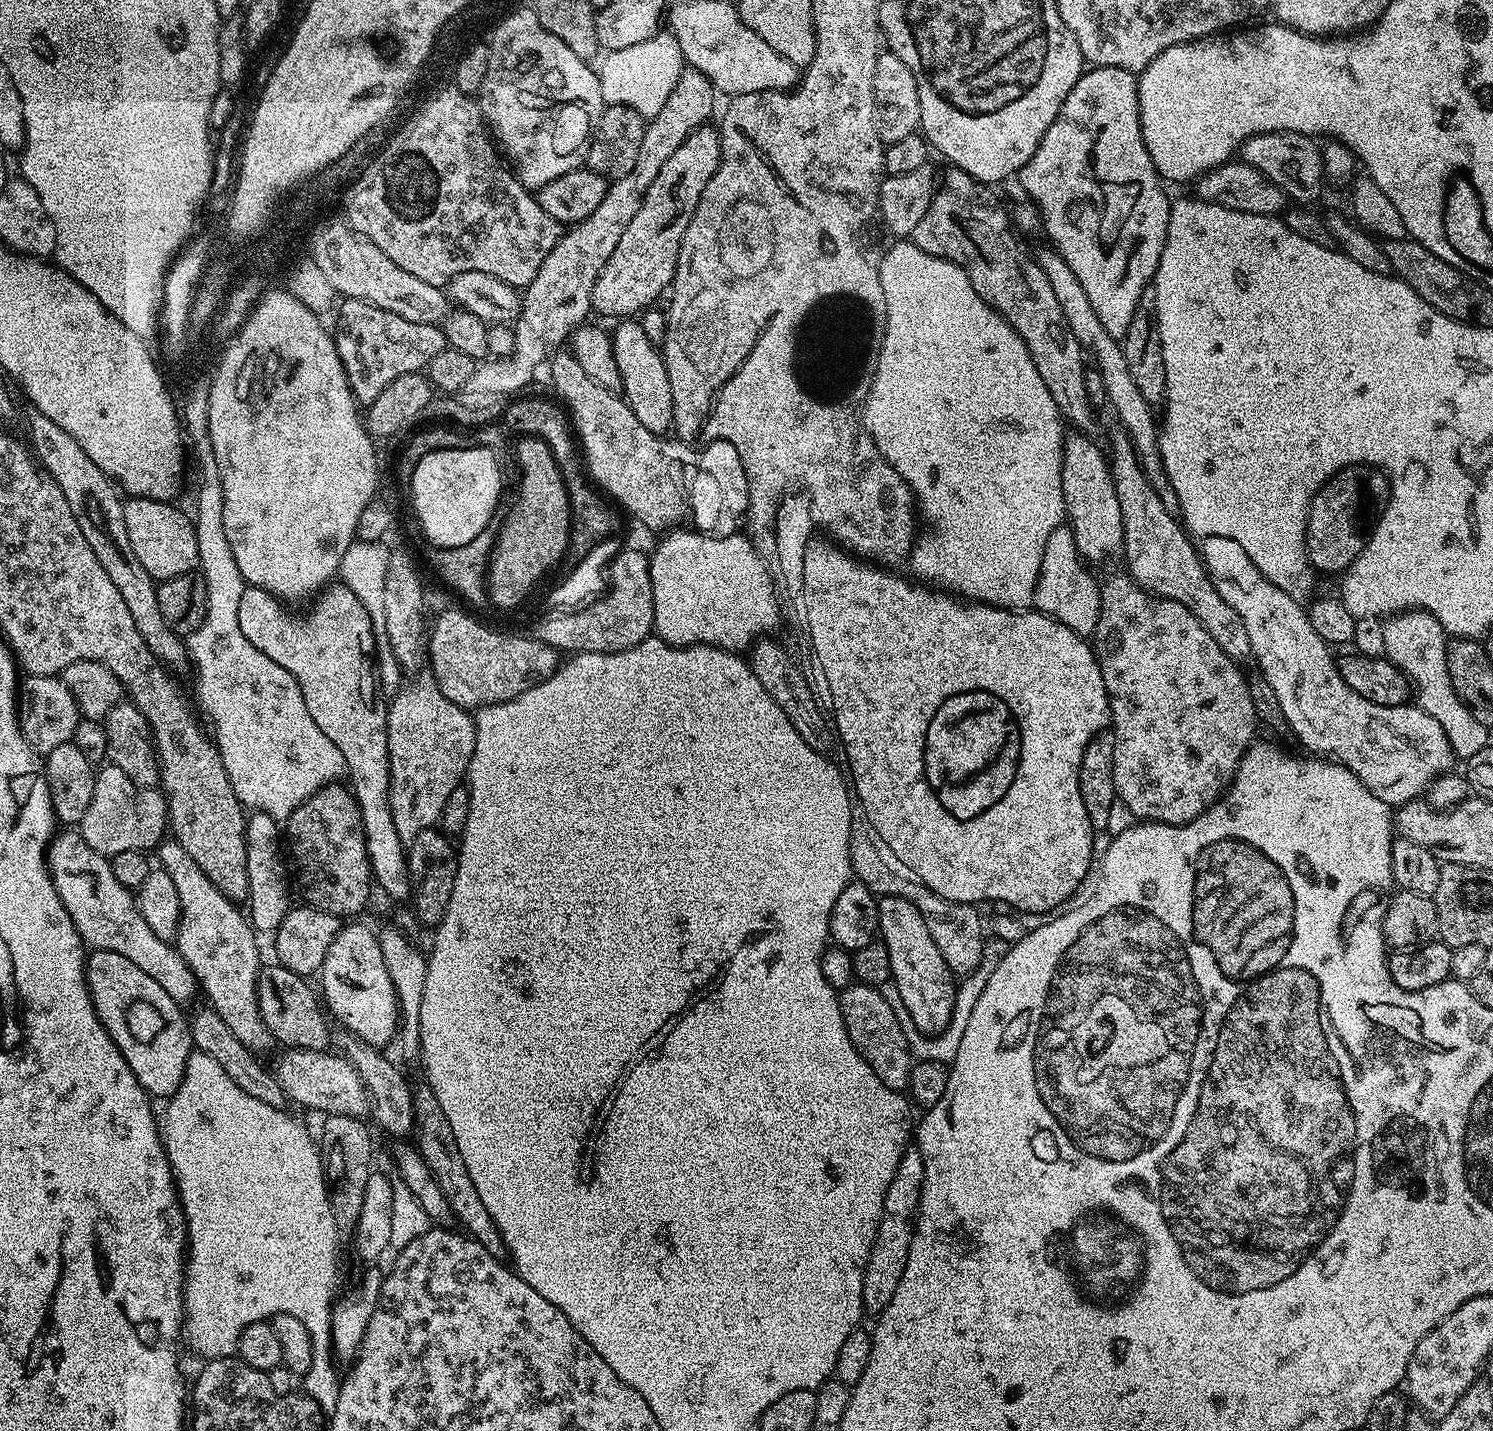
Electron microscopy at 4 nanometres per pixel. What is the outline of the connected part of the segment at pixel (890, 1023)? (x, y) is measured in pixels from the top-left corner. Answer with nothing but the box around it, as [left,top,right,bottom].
[839,982,913,1090]

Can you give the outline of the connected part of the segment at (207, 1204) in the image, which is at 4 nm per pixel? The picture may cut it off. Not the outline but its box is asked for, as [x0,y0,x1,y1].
[162,1051,341,1410]

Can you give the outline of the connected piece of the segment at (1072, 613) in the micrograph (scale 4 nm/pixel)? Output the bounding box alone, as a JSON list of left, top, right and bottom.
[1032,526,1100,638]

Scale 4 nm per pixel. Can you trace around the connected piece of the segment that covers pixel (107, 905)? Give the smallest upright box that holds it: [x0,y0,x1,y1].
[46,830,197,1006]

